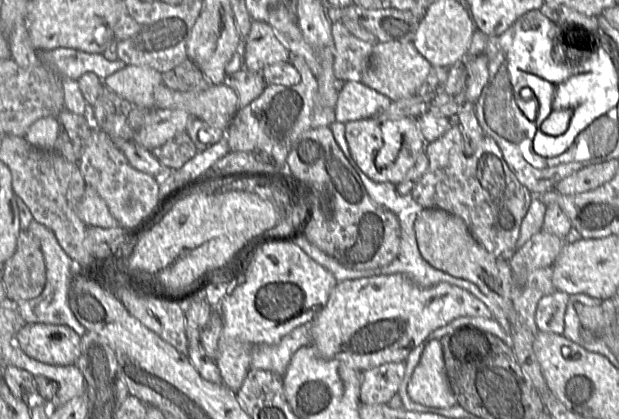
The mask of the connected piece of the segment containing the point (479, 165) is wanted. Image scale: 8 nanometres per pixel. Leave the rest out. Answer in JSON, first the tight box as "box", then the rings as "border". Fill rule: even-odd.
{"box":[412,119,534,262],"border":[[[454,119],[451,128],[444,135],[426,144],[424,153],[428,157],[429,166],[412,189],[412,198],[424,209],[437,208],[459,217],[481,246],[495,257],[509,262],[517,251],[521,223],[534,195],[518,181],[497,143],[485,135],[476,152],[466,156],[461,128]]]}

